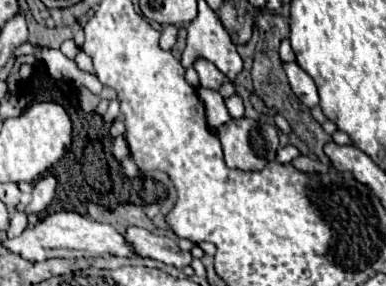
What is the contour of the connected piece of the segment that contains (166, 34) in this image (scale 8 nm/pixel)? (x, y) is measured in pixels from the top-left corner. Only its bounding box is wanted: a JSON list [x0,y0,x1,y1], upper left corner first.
[160,25,178,51]

